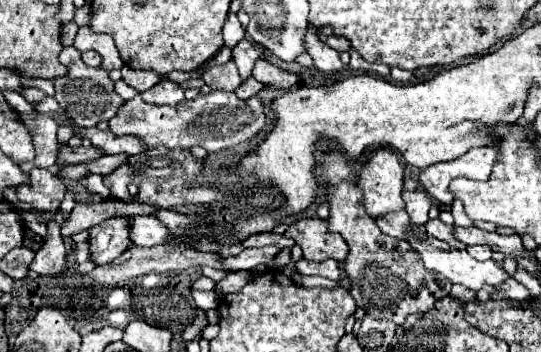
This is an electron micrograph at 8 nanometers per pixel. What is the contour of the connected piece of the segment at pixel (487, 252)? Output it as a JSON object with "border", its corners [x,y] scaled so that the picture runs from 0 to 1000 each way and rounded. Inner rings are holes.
{"border":[[[867,696],[863,702],[863,719],[871,724],[871,730],[878,730],[882,741],[900,741],[900,736],[908,736],[908,702],[900,702],[900,696]]]}

